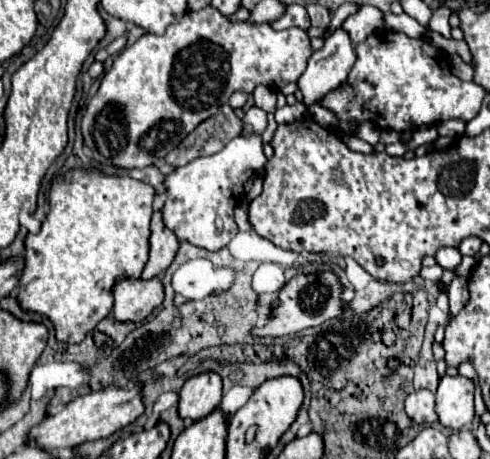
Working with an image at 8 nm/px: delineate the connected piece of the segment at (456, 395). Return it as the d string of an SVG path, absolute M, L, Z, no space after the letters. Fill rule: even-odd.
M444 375L436 393L436 413L448 429L462 429L474 419L474 381L464 375Z

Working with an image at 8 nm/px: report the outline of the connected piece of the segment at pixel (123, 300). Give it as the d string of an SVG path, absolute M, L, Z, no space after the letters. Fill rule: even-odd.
M158 277L150 281L124 279L114 287L112 315L120 323L138 323L146 319L164 299L164 289Z

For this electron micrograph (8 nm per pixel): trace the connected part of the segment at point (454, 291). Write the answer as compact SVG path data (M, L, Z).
M455 277L449 285L449 314L455 317L469 300L468 280L464 277Z

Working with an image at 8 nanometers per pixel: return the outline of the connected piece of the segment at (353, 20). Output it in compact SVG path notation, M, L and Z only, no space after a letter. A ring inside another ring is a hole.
M362 5L356 13L344 19L342 29L350 33L354 45L362 43L370 33L378 33L384 29L384 13L372 5Z

